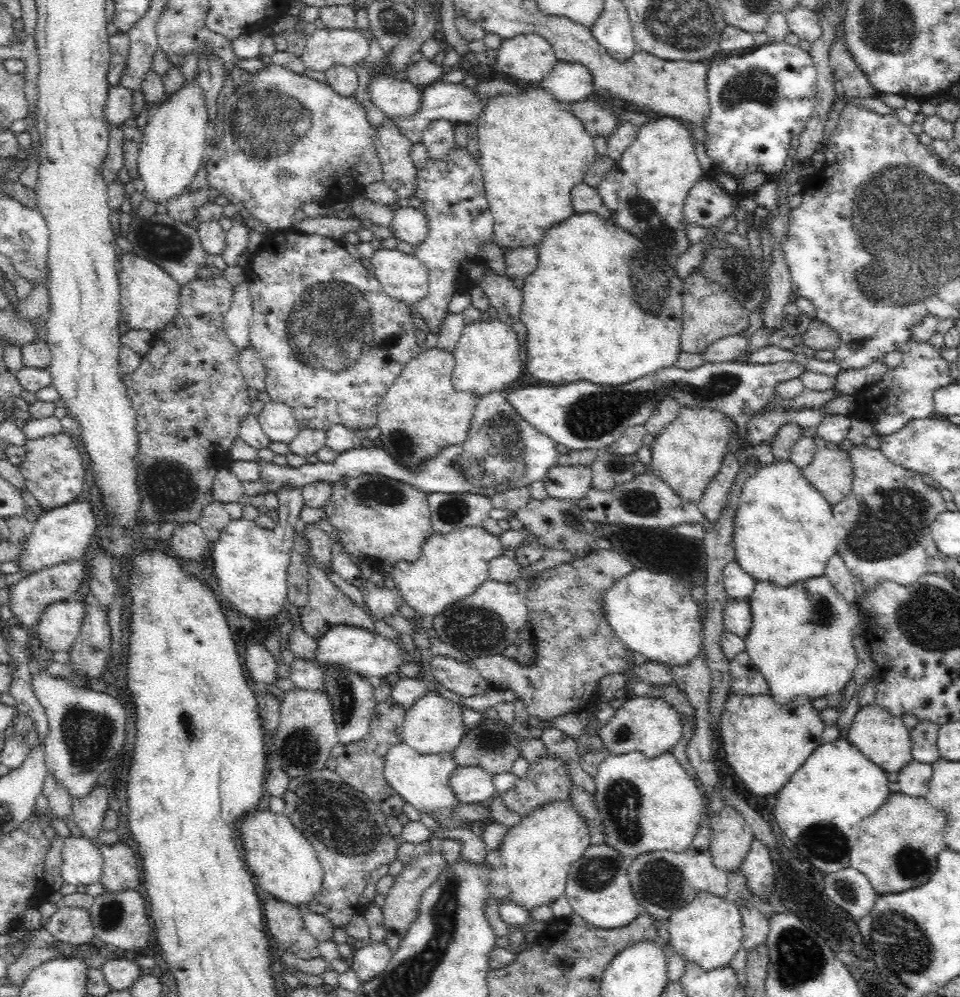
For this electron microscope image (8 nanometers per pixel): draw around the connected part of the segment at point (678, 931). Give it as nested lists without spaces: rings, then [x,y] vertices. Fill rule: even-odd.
[[[700,892],[694,897],[691,904],[686,905],[686,908],[674,910],[670,919],[666,920],[666,926],[668,944],[674,949],[674,952],[684,959],[685,962],[698,963],[705,972],[729,965],[742,944],[741,912],[733,904],[733,898],[724,900],[708,892]]]

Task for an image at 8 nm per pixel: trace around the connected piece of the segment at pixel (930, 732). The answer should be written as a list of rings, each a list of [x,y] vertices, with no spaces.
[[[924,720],[909,730],[910,755],[914,761],[932,764],[939,759],[937,738],[940,727],[939,724]]]

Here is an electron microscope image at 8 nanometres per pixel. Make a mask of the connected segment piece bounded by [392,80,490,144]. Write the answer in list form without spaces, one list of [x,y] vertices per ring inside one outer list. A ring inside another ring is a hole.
[[[436,81],[431,85],[422,89],[423,99],[420,105],[420,110],[415,114],[415,117],[406,119],[402,117],[394,117],[398,128],[401,128],[402,134],[412,144],[421,142],[422,132],[424,128],[432,122],[432,120],[446,119],[452,123],[472,123],[477,121],[479,114],[486,108],[487,102],[490,98],[482,98],[475,93],[475,89],[460,84],[452,84],[450,82]]]

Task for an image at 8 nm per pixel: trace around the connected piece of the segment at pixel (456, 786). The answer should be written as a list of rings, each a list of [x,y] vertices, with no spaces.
[[[456,767],[450,775],[452,792],[462,803],[487,803],[498,791],[492,783],[492,775],[482,767]]]

